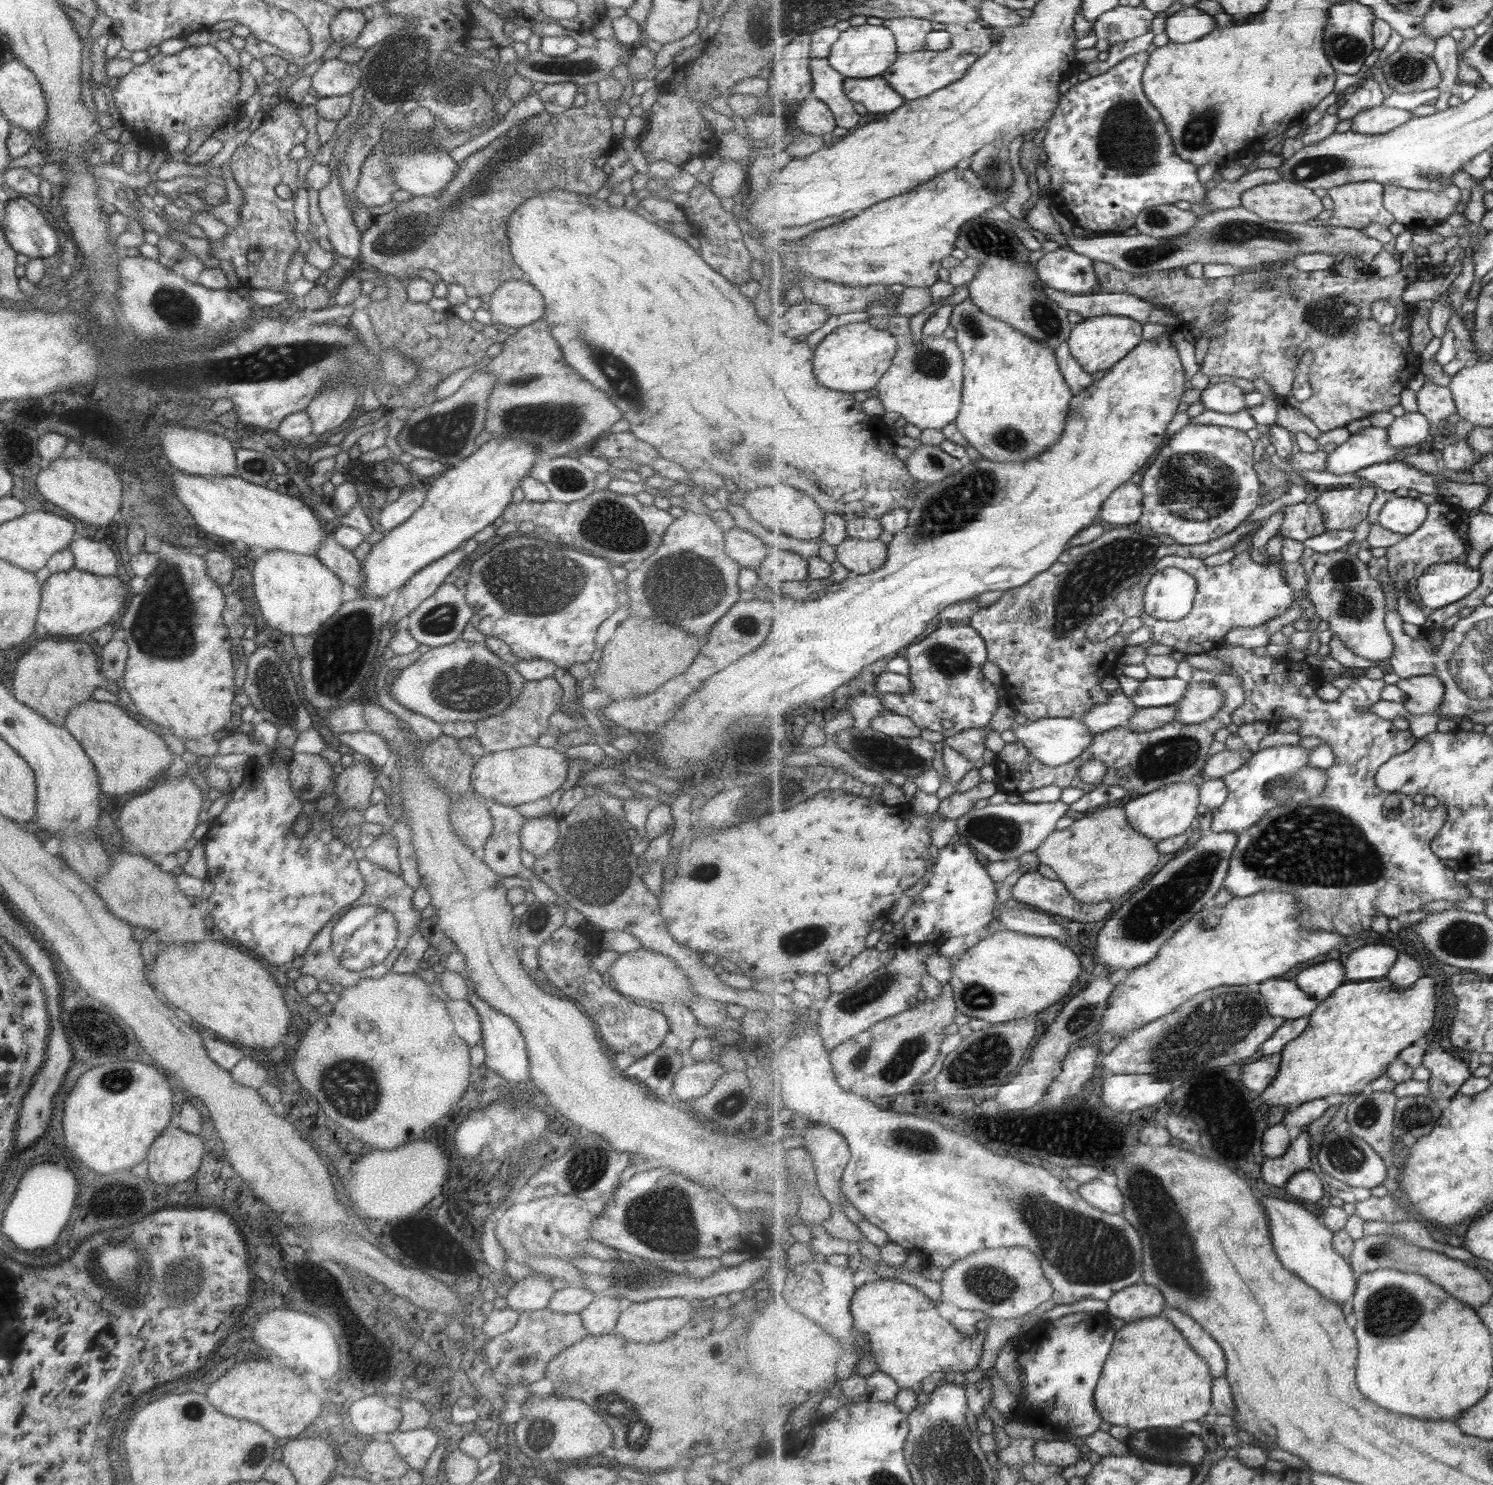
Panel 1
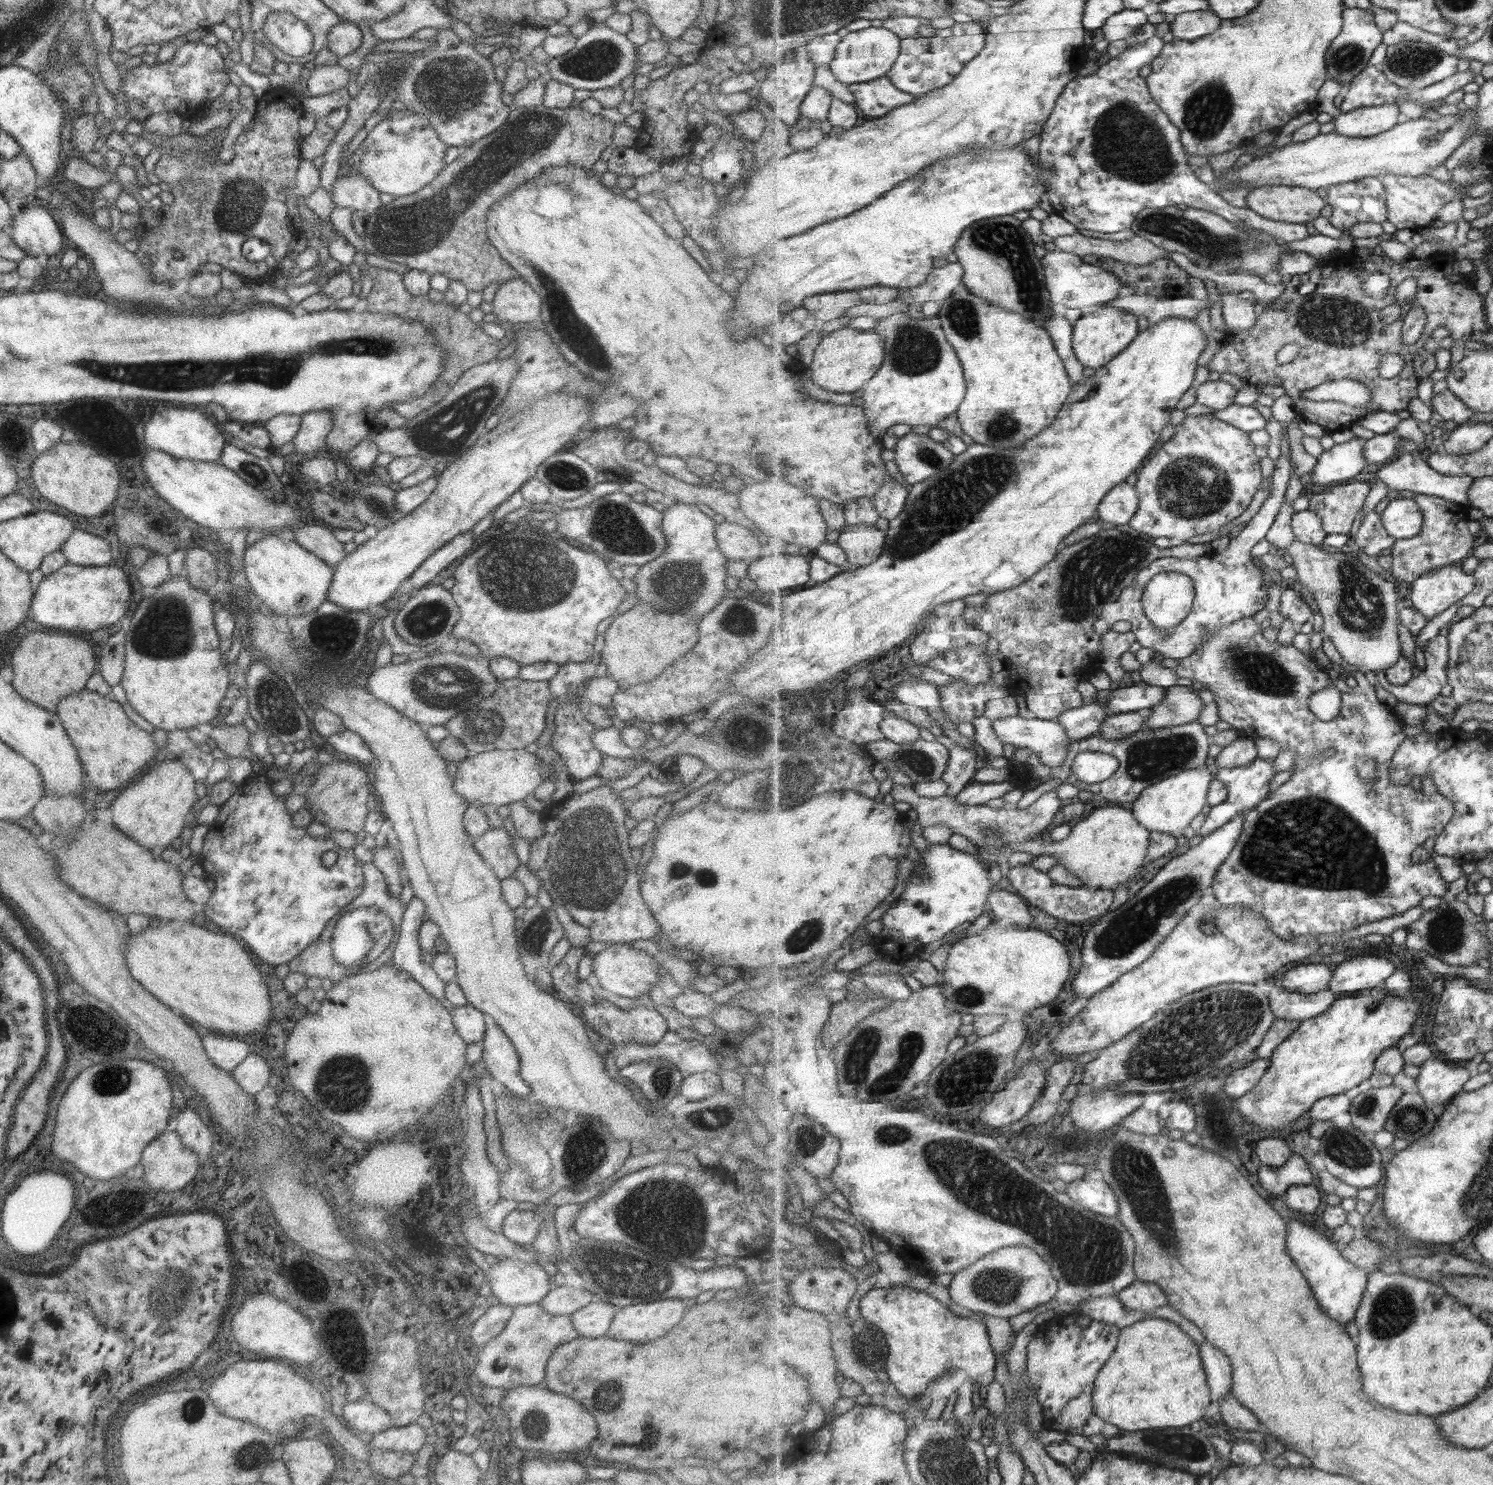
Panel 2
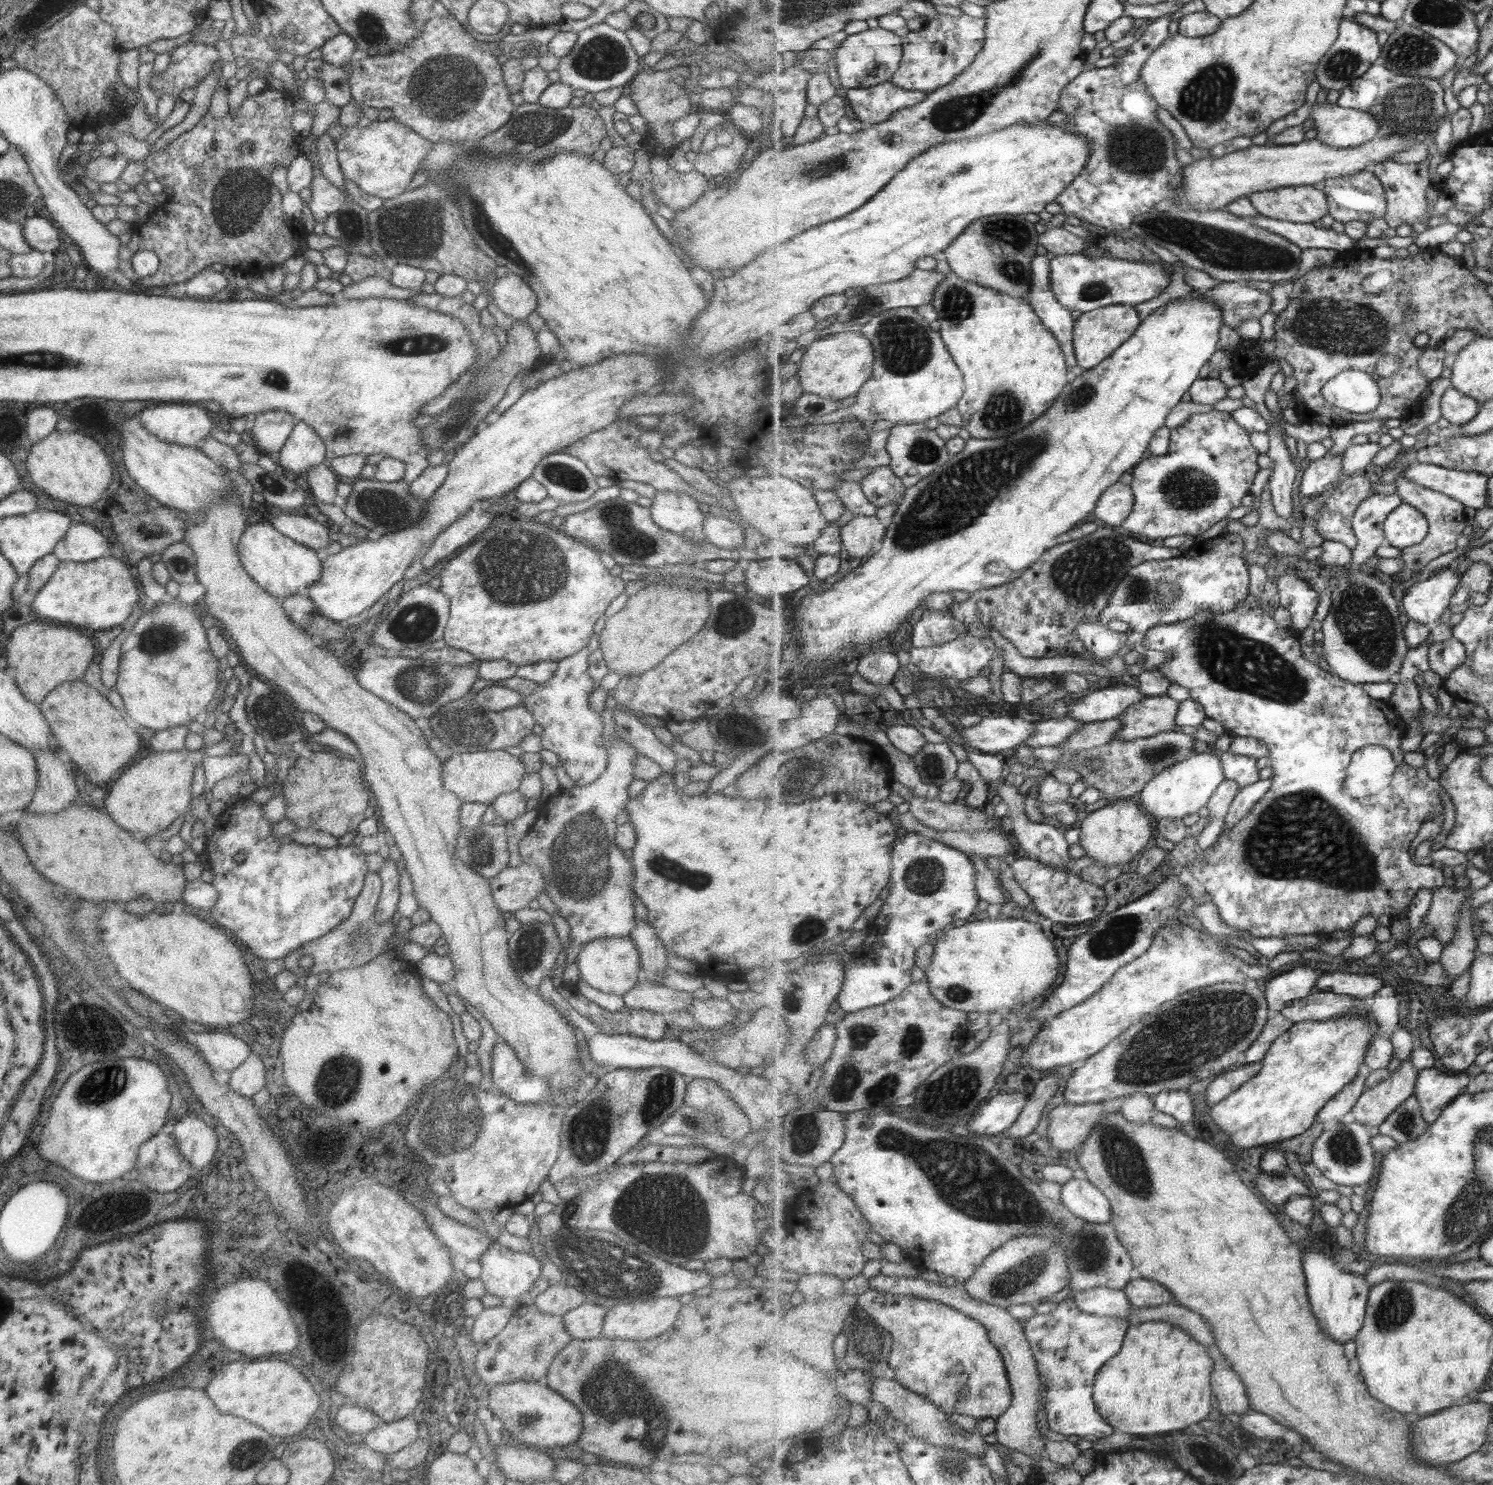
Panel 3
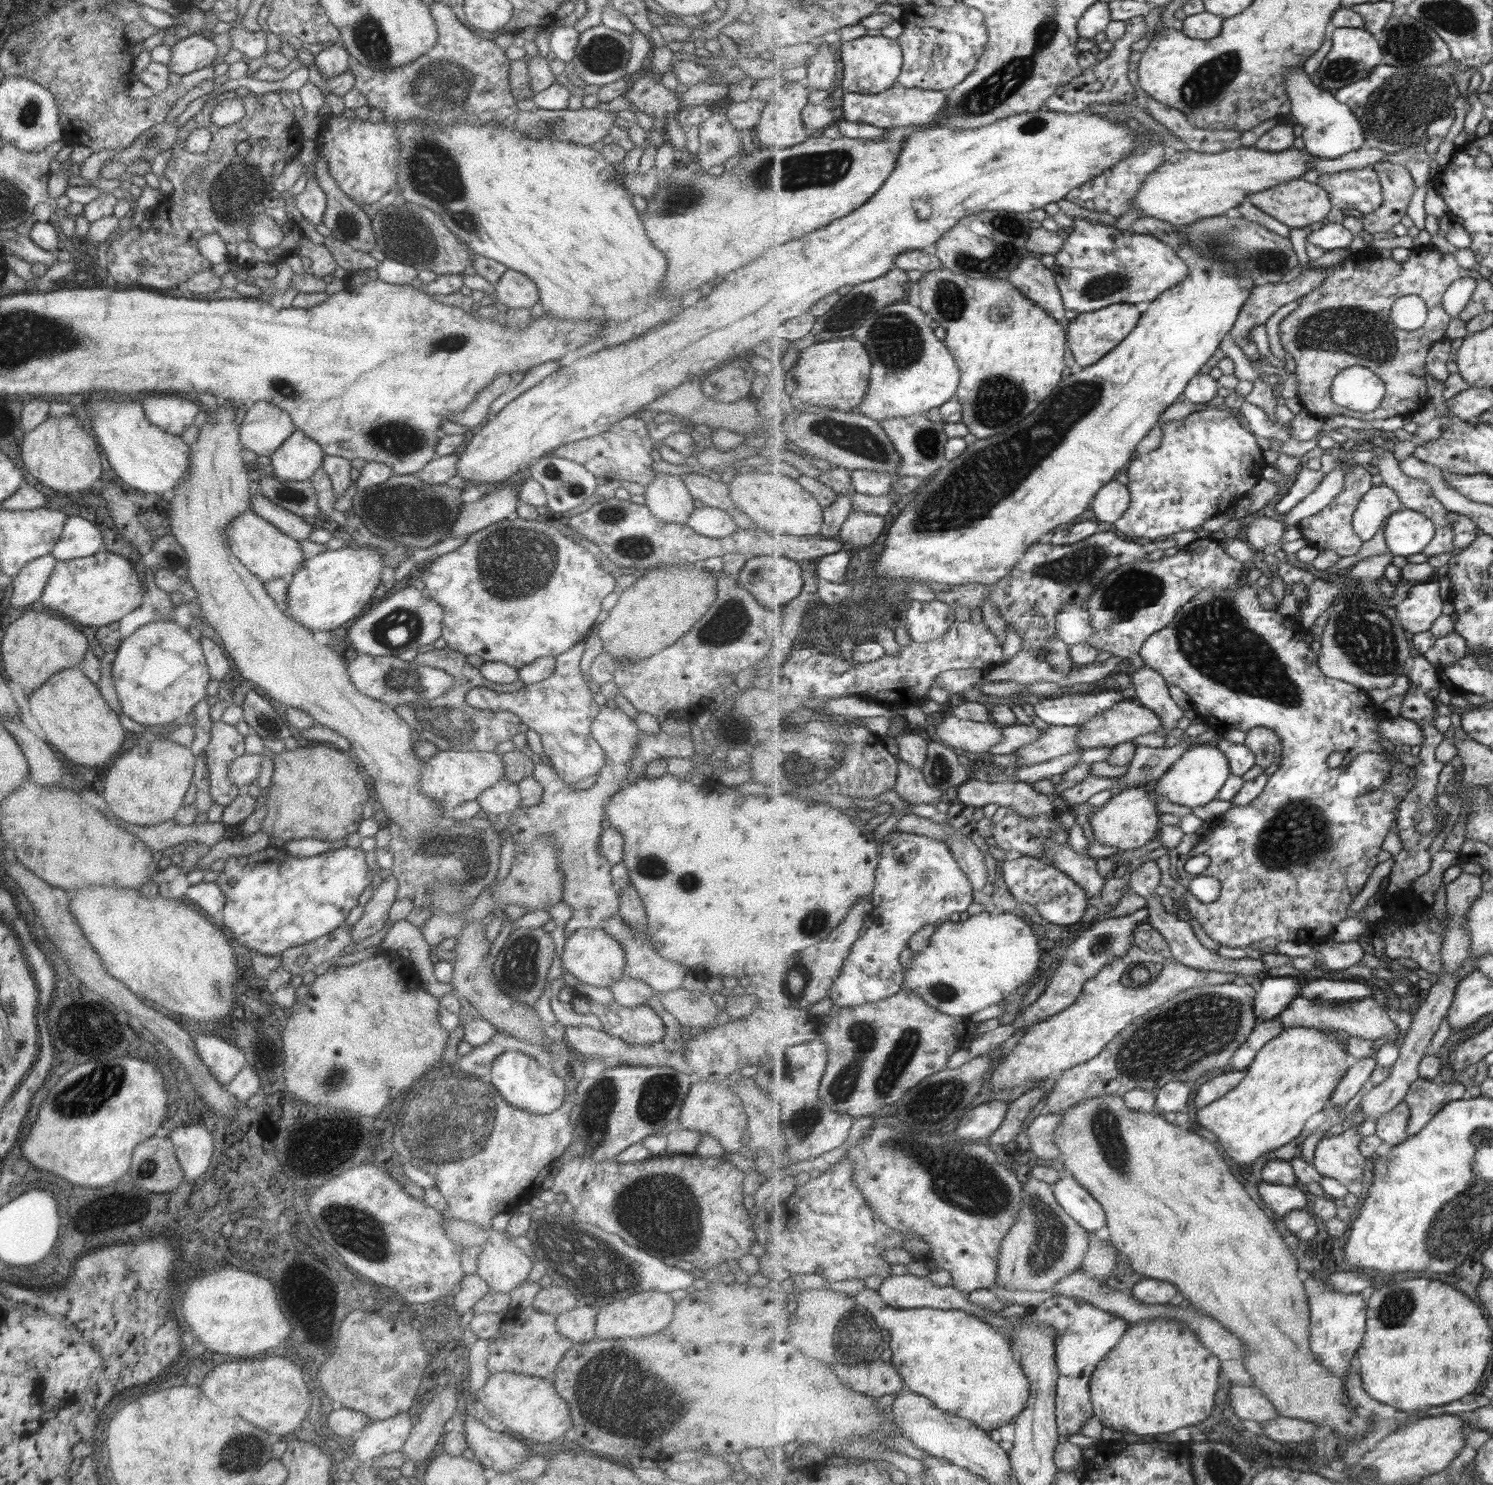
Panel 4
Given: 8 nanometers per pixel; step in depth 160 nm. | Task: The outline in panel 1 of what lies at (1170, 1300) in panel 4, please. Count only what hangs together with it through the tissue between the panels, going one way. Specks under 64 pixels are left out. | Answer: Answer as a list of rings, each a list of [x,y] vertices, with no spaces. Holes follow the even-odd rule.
[[[1145,1282],[1120,1290],[1107,1301],[1106,1313],[1126,1322],[1116,1332],[1113,1352],[1109,1353],[1105,1372],[1095,1392],[1097,1410],[1111,1425],[1129,1430],[1147,1430],[1159,1426],[1177,1428],[1189,1420],[1201,1422],[1204,1416],[1214,1410],[1212,1388],[1215,1379],[1209,1364],[1191,1348],[1187,1337],[1167,1317],[1162,1316],[1167,1304],[1161,1289]]]

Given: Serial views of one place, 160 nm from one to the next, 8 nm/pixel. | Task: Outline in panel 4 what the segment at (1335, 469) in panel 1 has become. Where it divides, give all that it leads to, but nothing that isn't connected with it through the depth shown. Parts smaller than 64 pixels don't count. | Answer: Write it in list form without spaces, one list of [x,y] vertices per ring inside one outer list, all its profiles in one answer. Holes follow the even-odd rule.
[[[1306,467],[1301,469],[1294,484],[1276,504],[1275,511],[1279,514],[1287,514],[1294,506],[1301,504],[1302,500],[1313,494],[1323,483],[1325,476],[1325,472],[1321,470],[1311,470]]]

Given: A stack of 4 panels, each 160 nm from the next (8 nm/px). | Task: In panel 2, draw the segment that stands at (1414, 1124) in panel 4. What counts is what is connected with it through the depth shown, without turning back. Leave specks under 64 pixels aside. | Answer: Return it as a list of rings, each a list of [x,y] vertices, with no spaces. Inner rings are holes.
[[[1431,1057],[1421,1066],[1416,1080],[1416,1091],[1426,1100],[1427,1106],[1438,1116],[1444,1114],[1452,1100],[1464,1091],[1465,1083],[1474,1075],[1472,1066],[1455,1066]]]

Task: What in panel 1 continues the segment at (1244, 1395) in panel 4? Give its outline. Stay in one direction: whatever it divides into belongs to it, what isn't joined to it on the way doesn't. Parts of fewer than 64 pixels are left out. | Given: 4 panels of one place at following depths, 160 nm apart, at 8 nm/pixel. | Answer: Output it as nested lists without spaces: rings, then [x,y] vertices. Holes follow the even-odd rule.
[[[1166,1306],[1162,1316],[1167,1317],[1186,1337],[1197,1354],[1209,1364],[1214,1379],[1227,1376],[1228,1361],[1224,1348],[1199,1322],[1181,1309]]]

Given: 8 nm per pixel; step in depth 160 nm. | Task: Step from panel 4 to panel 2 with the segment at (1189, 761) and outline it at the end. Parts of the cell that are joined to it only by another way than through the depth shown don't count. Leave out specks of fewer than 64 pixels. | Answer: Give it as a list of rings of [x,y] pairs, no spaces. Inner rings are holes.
[[[1207,766],[1177,772],[1175,776],[1146,788],[1140,798],[1132,804],[1133,814],[1145,828],[1151,832],[1164,832],[1171,836],[1183,836],[1191,822],[1203,812],[1208,804],[1208,792],[1213,780],[1213,772]]]

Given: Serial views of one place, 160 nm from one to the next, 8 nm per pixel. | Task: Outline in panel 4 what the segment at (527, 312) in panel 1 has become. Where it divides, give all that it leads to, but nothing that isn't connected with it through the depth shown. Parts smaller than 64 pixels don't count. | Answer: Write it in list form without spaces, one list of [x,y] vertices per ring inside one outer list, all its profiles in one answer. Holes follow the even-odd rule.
[[[506,271],[494,284],[495,302],[505,308],[529,308],[538,300],[535,283],[520,272]]]

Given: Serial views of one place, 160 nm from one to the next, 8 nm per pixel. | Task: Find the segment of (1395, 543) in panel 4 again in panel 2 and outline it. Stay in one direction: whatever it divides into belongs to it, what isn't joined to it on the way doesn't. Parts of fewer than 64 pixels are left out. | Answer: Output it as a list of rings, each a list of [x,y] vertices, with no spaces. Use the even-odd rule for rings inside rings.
[[[1394,498],[1382,512],[1384,527],[1397,540],[1419,536],[1424,527],[1424,512],[1415,499]]]

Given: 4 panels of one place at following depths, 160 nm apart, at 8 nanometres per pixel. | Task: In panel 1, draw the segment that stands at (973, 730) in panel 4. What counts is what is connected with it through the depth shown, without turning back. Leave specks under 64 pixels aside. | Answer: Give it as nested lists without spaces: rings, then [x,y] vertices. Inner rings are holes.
[[[1044,718],[1043,720],[1027,721],[1024,725],[1013,724],[1011,727],[1017,741],[1022,742],[1043,764],[1060,767],[1079,758],[1094,743],[1096,734],[1080,719]]]

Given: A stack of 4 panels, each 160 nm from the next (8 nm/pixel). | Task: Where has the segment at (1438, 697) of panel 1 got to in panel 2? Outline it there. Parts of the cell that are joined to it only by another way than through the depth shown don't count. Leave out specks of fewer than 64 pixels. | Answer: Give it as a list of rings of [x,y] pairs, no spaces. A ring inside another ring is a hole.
[[[1438,634],[1424,646],[1426,668],[1413,680],[1404,685],[1393,684],[1387,676],[1381,678],[1383,688],[1387,688],[1398,701],[1430,706],[1437,696],[1449,690],[1447,666],[1450,661],[1450,640],[1448,635]]]

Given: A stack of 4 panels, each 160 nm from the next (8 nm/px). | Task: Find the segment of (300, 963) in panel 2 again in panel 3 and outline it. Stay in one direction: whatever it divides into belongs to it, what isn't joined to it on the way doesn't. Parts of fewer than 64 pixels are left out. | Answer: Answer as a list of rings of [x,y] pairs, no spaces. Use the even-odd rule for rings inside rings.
[[[367,871],[363,887],[359,892],[359,895],[355,898],[353,905],[351,905],[351,912],[345,920],[337,923],[337,926],[313,939],[312,942],[302,944],[299,948],[292,950],[286,955],[283,961],[283,968],[285,971],[294,973],[297,976],[301,976],[304,969],[299,966],[299,958],[301,956],[309,956],[311,958],[311,966],[305,971],[308,975],[317,976],[321,972],[335,972],[343,969],[353,968],[361,966],[371,959],[377,957],[379,954],[385,952],[389,947],[387,943],[390,942],[390,938],[394,936],[394,933],[398,928],[393,926],[391,919],[385,920],[385,922],[375,922],[373,913],[375,913],[375,906],[379,901],[379,894],[381,891],[381,882],[376,872]],[[361,933],[366,940],[358,942],[356,938]]]

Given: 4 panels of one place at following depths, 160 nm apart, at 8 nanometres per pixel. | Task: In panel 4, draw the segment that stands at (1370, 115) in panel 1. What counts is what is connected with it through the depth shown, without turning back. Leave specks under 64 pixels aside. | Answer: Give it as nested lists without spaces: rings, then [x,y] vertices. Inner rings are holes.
[[[1301,67],[1289,69],[1285,78],[1287,94],[1292,98],[1291,114],[1295,116],[1296,124],[1304,126],[1301,137],[1305,142],[1305,151],[1317,158],[1336,159],[1365,145],[1365,130],[1361,126],[1361,119],[1355,116],[1355,112],[1348,104],[1337,100],[1331,90],[1315,86]]]

